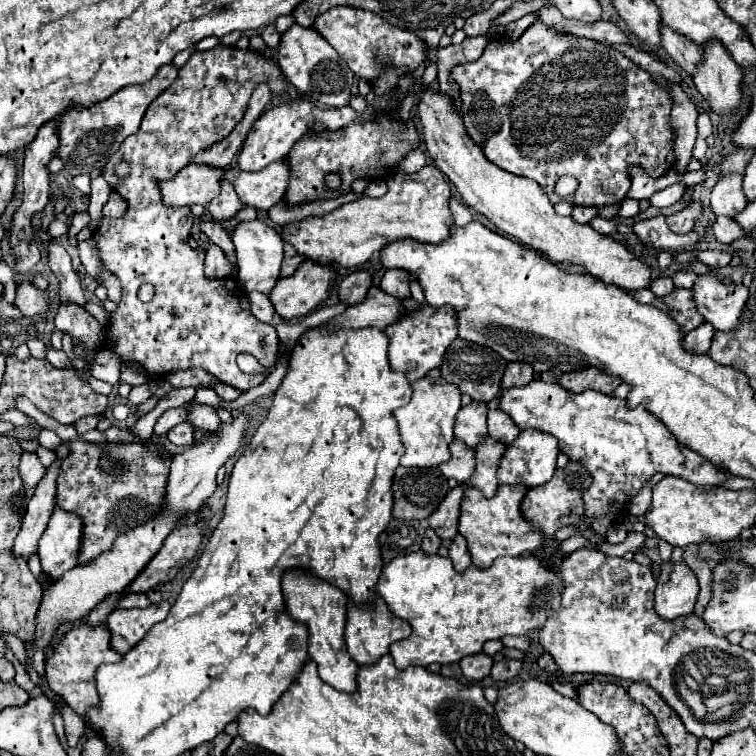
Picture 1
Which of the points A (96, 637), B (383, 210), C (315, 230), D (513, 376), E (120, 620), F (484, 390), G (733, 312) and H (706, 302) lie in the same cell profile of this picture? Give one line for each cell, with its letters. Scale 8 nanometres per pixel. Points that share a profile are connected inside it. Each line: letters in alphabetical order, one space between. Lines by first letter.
A
B C
D
E
F
G H

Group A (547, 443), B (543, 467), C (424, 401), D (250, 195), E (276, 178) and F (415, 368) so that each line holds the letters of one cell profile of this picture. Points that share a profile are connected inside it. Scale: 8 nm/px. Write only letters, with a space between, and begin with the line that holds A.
A B
C
D E
F

